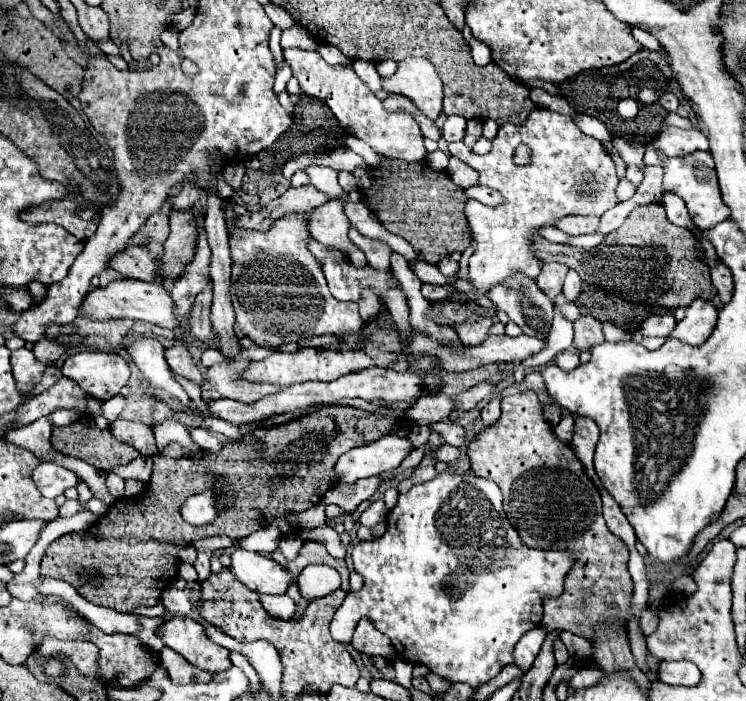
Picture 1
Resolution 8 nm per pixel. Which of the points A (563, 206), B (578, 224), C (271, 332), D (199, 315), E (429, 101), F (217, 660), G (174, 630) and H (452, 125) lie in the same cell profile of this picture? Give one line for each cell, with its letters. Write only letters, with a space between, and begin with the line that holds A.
A
B
C
D
E
F G
H

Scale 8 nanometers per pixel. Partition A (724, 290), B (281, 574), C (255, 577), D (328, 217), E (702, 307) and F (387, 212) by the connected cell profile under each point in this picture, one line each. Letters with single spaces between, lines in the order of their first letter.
A
B C
D
E
F

